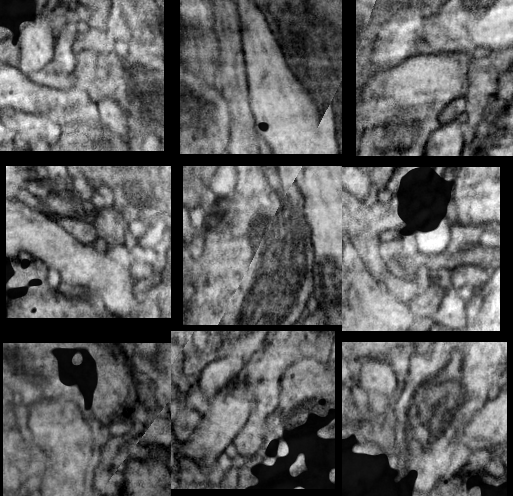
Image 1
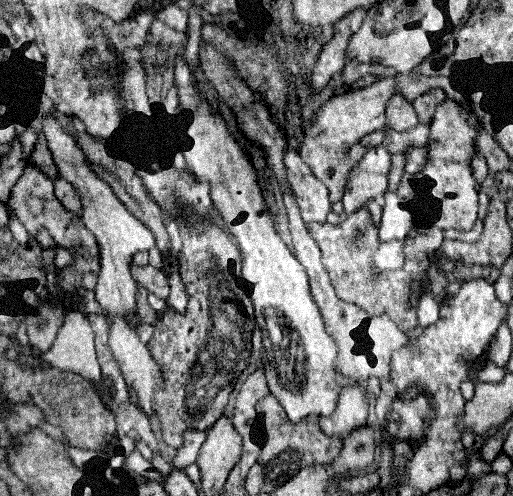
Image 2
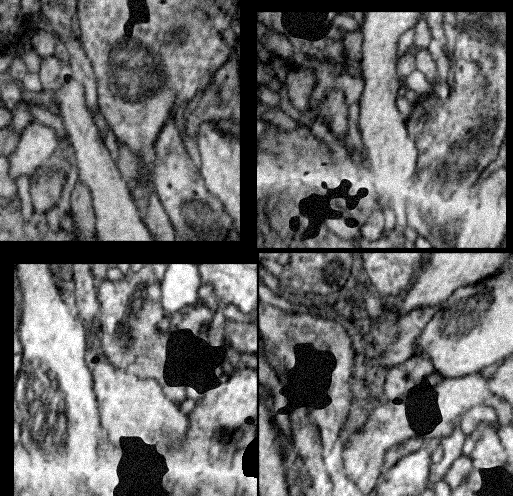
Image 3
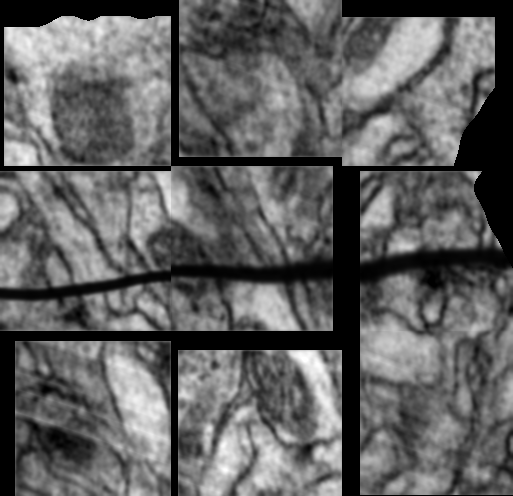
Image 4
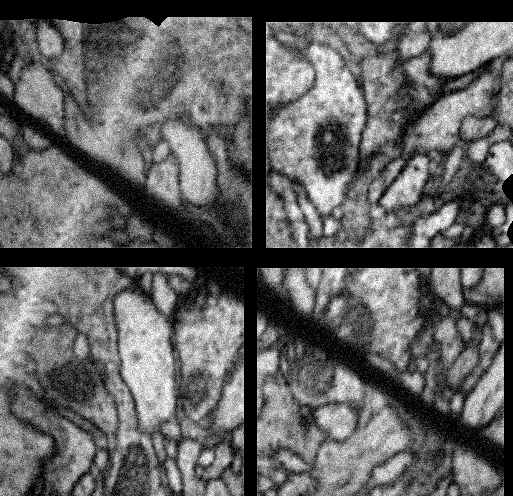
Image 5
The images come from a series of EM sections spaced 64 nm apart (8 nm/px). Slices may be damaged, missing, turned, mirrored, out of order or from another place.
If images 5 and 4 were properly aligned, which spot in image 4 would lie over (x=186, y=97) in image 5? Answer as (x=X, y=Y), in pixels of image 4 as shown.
(x=157, y=143)

